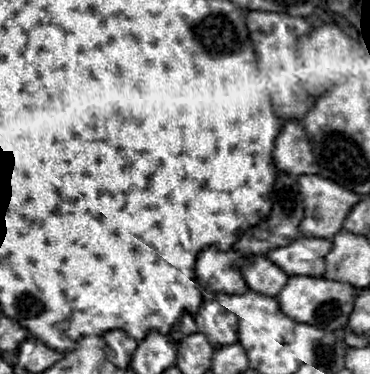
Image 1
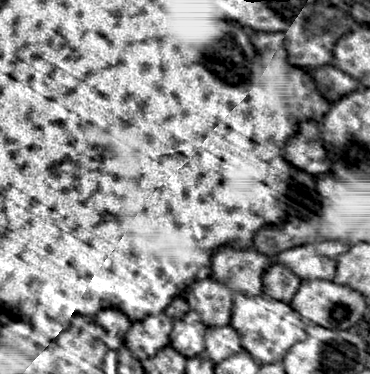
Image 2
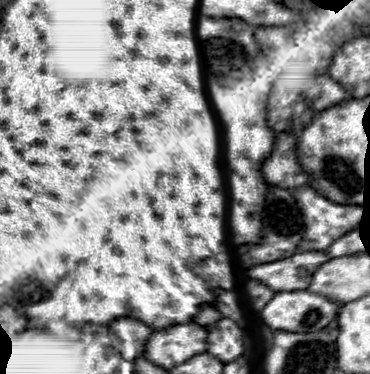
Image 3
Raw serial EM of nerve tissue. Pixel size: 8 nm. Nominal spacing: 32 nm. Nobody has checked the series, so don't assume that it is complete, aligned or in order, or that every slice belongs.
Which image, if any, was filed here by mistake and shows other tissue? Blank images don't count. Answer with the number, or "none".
none

